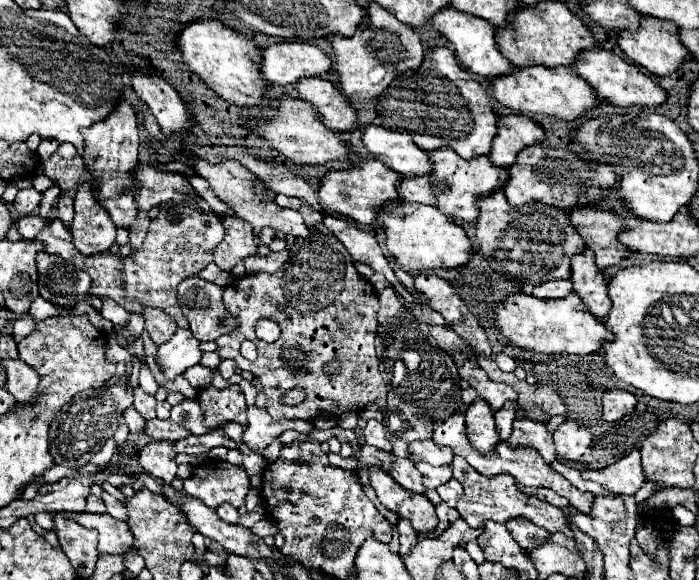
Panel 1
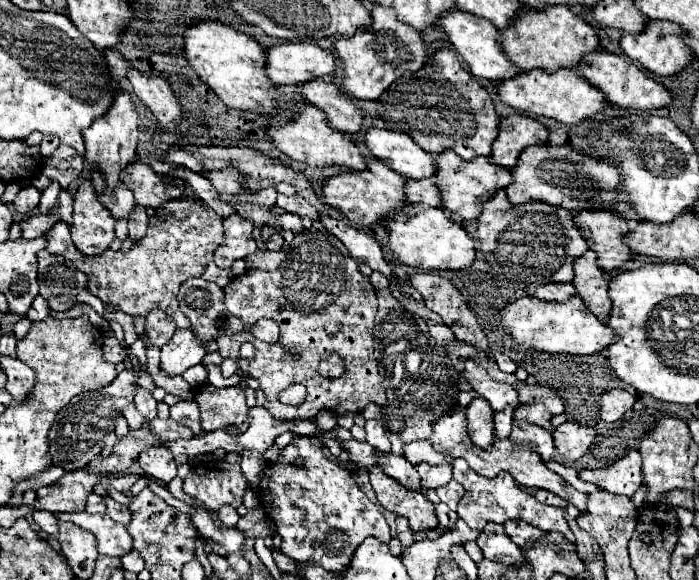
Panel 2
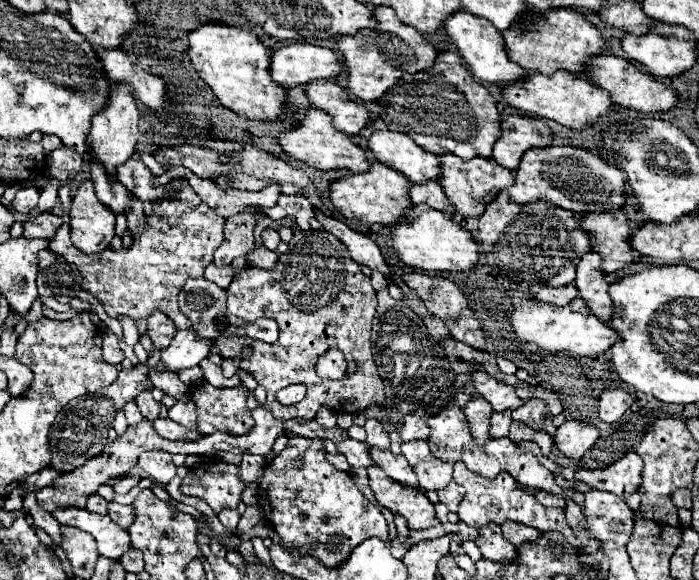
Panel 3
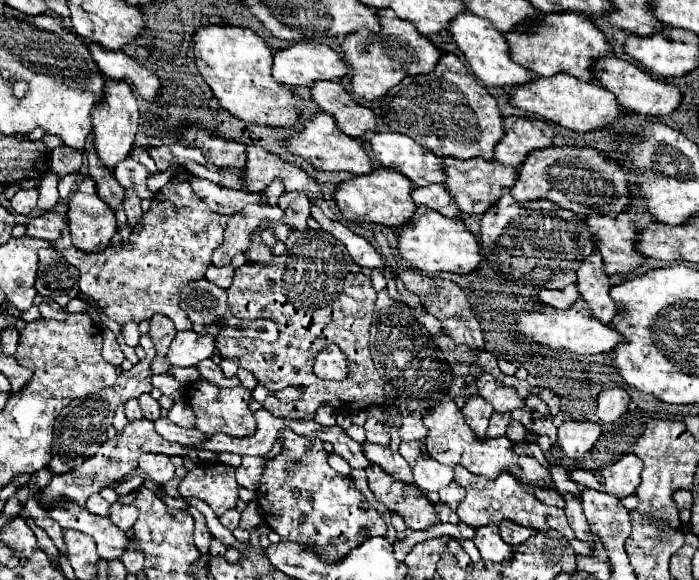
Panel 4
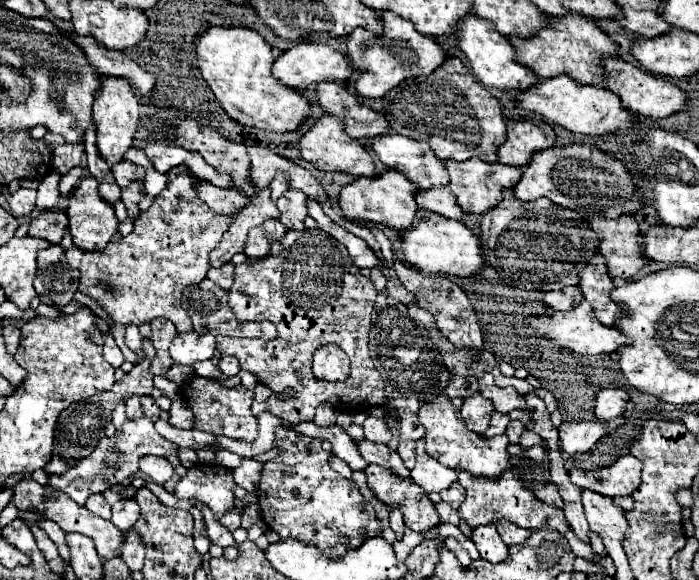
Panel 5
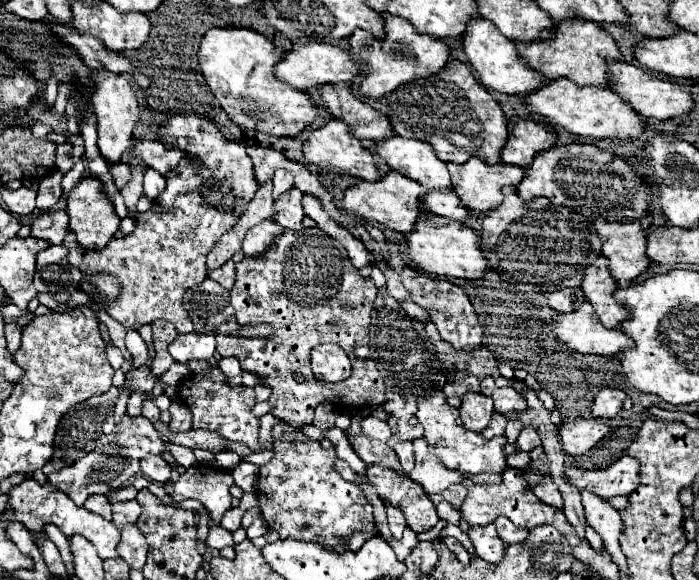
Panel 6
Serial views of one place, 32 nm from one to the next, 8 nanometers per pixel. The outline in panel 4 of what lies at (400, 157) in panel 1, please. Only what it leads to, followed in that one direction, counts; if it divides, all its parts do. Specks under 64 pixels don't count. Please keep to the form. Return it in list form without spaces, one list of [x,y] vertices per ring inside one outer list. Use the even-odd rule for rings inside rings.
[[[378,132],[372,136],[370,146],[382,166],[402,172],[416,186],[446,182],[442,158],[404,134]]]

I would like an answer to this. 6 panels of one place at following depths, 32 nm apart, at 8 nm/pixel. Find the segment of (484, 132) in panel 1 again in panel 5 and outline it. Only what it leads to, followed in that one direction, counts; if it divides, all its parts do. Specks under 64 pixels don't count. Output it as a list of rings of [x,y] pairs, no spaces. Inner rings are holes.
[[[448,58],[432,76],[406,80],[388,92],[388,96],[368,100],[368,106],[386,116],[392,134],[428,142],[440,160],[464,162],[478,156],[484,162],[496,162],[498,148],[506,140],[506,120],[498,100],[458,58]]]

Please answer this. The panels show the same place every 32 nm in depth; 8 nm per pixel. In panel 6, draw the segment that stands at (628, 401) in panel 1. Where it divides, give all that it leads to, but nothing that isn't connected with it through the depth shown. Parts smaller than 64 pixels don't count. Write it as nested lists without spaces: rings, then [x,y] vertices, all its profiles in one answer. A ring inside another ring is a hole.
[[[604,388],[594,396],[594,406],[592,406],[592,416],[594,418],[614,418],[622,410],[626,394],[616,388]]]

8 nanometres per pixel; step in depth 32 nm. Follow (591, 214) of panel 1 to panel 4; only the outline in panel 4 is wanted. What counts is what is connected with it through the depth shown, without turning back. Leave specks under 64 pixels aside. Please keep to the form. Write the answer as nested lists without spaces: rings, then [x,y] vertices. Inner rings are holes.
[[[626,212],[616,218],[594,214],[588,218],[588,228],[592,228],[596,250],[602,254],[608,274],[624,276],[644,264],[644,256],[636,250],[636,222]]]

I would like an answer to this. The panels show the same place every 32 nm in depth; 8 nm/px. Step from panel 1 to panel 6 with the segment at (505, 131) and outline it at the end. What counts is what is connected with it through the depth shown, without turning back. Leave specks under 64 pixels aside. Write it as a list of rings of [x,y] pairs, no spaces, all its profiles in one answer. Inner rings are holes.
[[[524,122],[522,128],[510,128],[510,138],[502,148],[502,162],[528,168],[538,152],[556,144],[556,132],[542,122]]]

